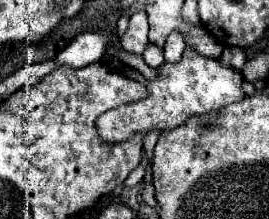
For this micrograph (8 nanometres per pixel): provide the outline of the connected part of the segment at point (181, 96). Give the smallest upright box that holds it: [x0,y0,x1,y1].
[96,46,246,144]

